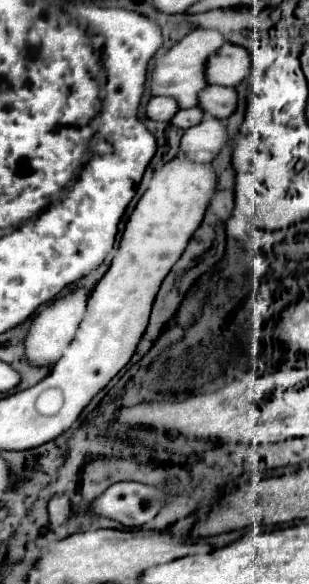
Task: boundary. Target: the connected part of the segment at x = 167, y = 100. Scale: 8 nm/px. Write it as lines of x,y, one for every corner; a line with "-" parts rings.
152,97
152,101
146,107
146,115
156,121
170,121
172,115
178,111
178,103
172,97

